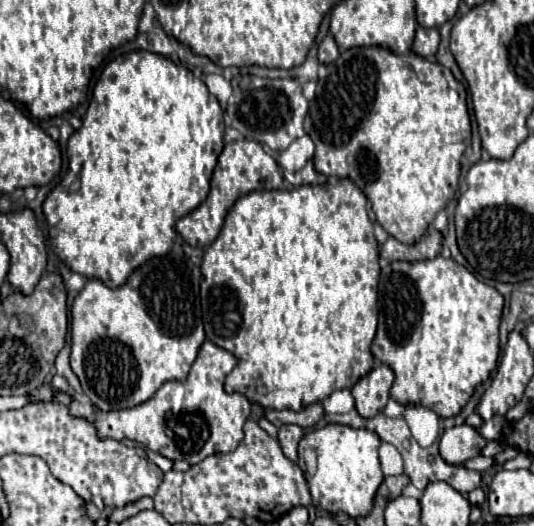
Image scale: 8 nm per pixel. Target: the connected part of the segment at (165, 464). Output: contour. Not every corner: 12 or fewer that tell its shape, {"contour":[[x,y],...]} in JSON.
{"contour":[[144,448],[149,459],[151,459],[163,472],[173,468],[173,461],[149,451]]}

